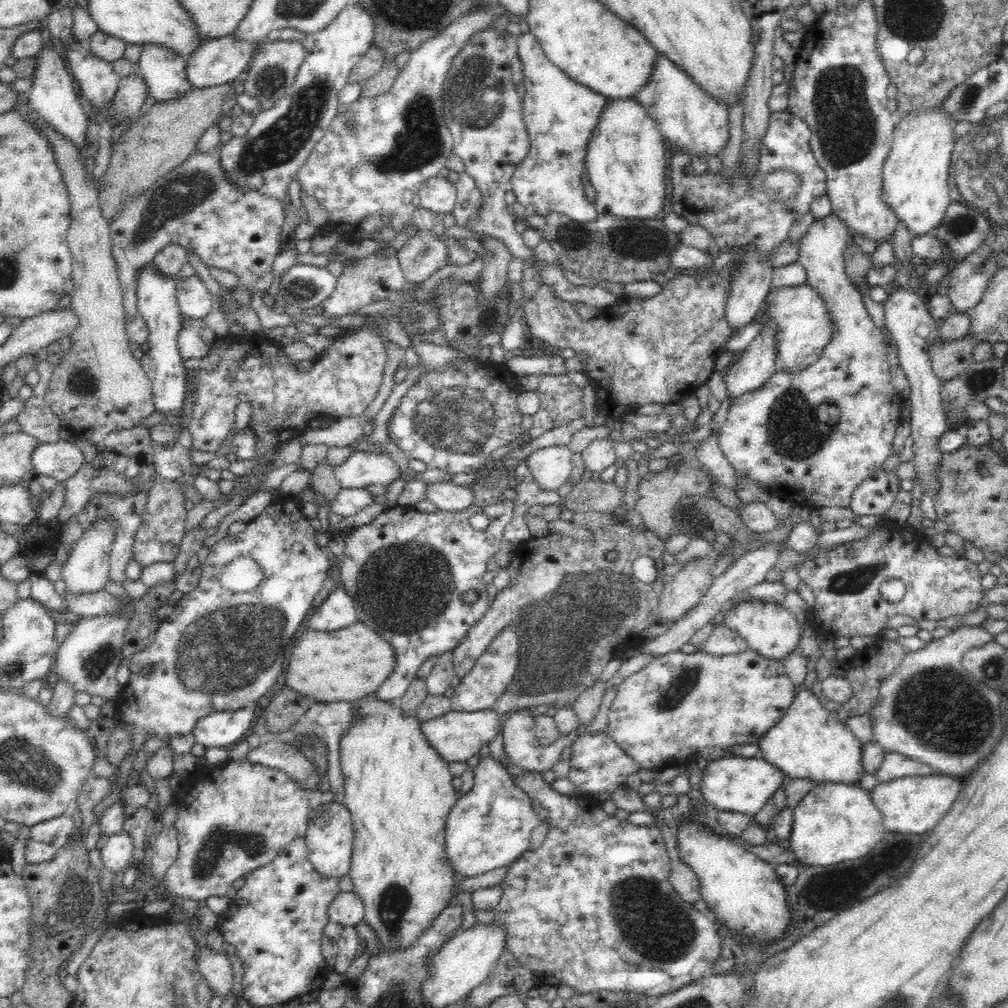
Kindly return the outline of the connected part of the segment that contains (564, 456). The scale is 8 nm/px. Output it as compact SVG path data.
M552 444L526 456L526 465L544 490L558 490L572 474L572 451L568 445Z

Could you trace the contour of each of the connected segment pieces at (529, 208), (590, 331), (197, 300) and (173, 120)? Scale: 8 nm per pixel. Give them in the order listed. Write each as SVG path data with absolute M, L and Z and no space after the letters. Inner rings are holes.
M530 31L516 37L517 56L524 73L522 112L531 149L511 178L513 192L524 206L526 216L558 212L576 222L596 220L598 214L584 193L580 174L584 173L586 142L597 128L606 97L572 80L550 62Z
M724 267L709 277L696 277L692 273L678 272L674 278L667 279L662 292L650 298L626 298L618 295L616 302L597 310L590 316L591 321L581 321L573 305L558 297L550 286L540 284L535 295L526 303L523 320L530 332L558 352L573 349L576 353L584 351L588 356L590 382L596 392L596 411L607 422L616 424L618 419L631 411L645 410L649 404L664 405L681 403L706 385L715 363L723 353L724 344L734 333L734 328L725 317L725 306L730 290L730 273Z
M197 273L177 279L176 298L183 317L203 319L215 307L213 295Z
M234 81L218 86L193 87L192 90L188 90L186 94L182 94L176 100L156 102L147 113L129 123L128 132L120 136L117 142L112 145L112 155L107 170L98 182L99 205L102 209L102 216L108 221L108 224L121 213L124 201L145 193L160 177L172 172L194 153L196 145L204 132L212 125L218 124L223 116L223 102L236 95Z

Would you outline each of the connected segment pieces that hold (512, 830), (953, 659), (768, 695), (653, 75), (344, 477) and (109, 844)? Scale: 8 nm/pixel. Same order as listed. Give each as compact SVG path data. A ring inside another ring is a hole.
M491 757L480 759L473 774L473 787L458 795L445 823L445 854L455 877L460 879L506 867L522 857L529 852L530 836L539 824L533 801L514 785L500 763Z
M960 625L949 634L933 639L924 648L905 653L899 667L882 681L879 697L868 713L872 721L873 740L889 752L898 752L913 761L932 767L932 774L964 778L994 750L1004 732L1000 694L977 681L962 664L966 650L993 640L982 625Z
M752 649L742 651L738 654L725 655L708 654L703 650L691 654L679 650L672 651L668 652L668 654L654 657L646 666L622 680L617 688L617 695L609 708L606 732L641 768L648 768L648 770L653 771L666 768L666 766L680 766L681 768L685 768L689 764L694 763L695 757L697 756L704 756L709 761L716 760L716 758L724 758L724 755L732 756L732 752L726 752L726 750L730 746L734 746L734 744L754 744L760 738L760 734L764 734L768 730L768 726L774 726L774 722L778 722L778 718L790 706L790 702L792 702L792 688L794 688L794 683L790 681L782 660L760 656L757 651L753 651Z
M657 50L648 81L636 90L635 99L652 115L657 130L671 144L670 147L687 150L693 157L702 154L709 160L728 143L728 104L708 94L682 67Z
M356 450L339 466L330 467L342 489L365 488L371 484L387 486L399 476L399 468L389 454Z
M126 832L106 836L99 850L104 869L111 873L123 871L133 864L133 841Z

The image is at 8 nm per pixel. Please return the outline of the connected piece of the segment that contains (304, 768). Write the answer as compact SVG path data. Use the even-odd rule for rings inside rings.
M274 738L255 748L250 748L244 760L252 764L282 770L305 789L314 788L316 782L318 782L318 773L314 769L316 765L310 763L308 756L278 738Z

